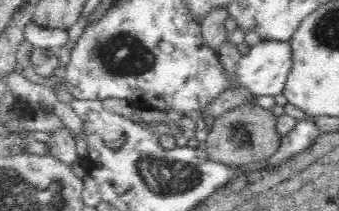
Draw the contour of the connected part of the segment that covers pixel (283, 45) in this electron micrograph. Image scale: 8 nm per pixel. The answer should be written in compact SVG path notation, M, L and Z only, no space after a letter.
M268 40L250 46L247 53L242 54L236 70L240 86L243 86L254 95L278 96L284 94L285 80L291 69L291 45L289 41Z

